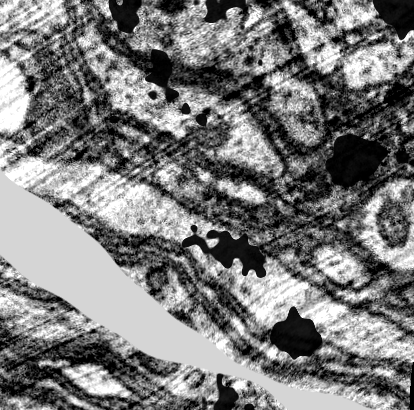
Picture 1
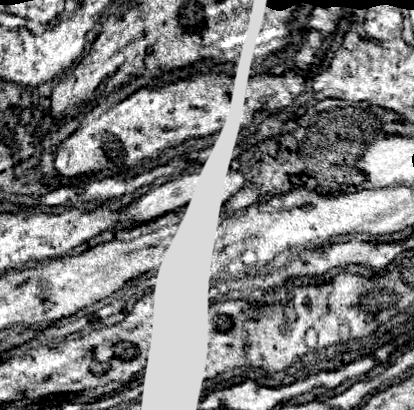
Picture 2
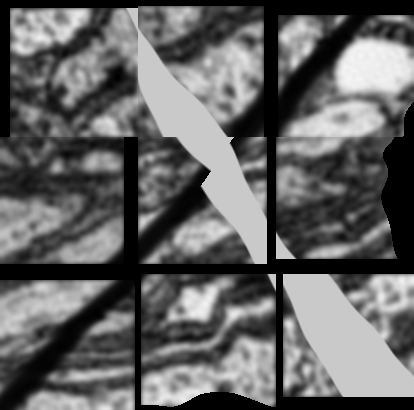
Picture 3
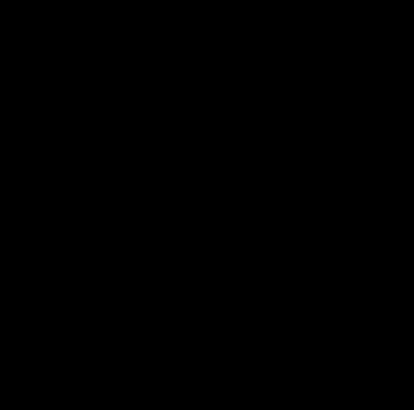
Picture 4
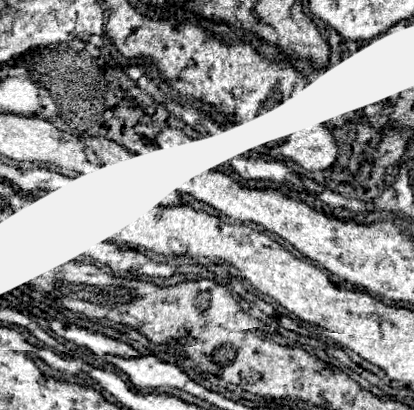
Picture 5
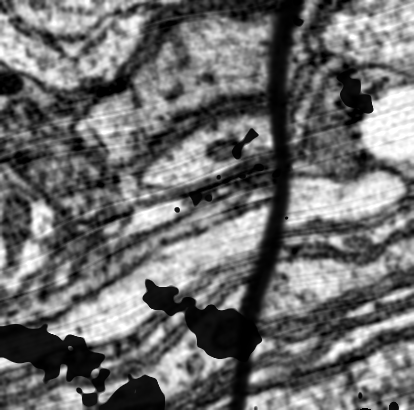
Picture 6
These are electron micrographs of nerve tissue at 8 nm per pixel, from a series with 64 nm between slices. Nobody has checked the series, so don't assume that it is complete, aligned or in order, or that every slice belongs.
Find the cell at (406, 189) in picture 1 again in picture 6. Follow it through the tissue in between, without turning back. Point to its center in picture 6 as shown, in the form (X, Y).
(13, 225)

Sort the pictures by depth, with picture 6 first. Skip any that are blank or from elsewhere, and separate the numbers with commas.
6, 1, 3, 2, 5

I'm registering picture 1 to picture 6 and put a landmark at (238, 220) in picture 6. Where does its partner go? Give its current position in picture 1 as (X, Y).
(177, 209)

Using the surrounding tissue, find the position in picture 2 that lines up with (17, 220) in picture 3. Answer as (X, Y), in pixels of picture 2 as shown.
(15, 241)

